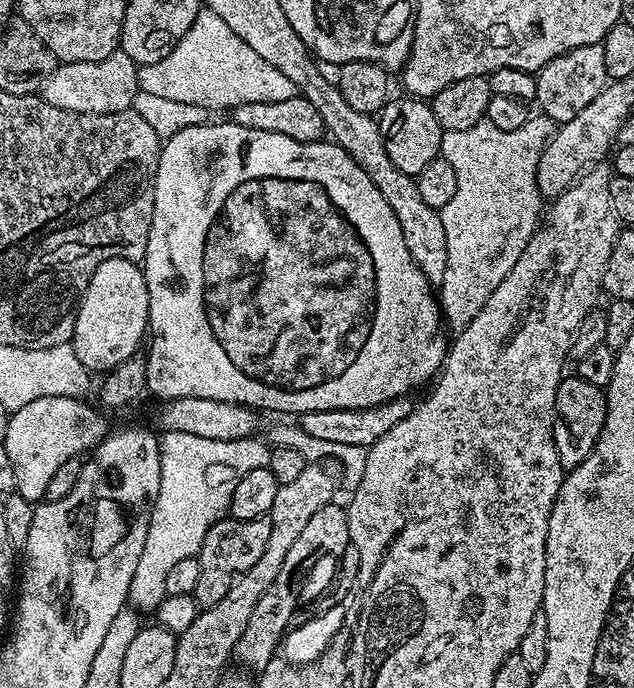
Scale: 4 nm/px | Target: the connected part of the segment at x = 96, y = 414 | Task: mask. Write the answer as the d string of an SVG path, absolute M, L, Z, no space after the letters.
M47 396L9 415L2 447L6 454L10 454L10 462L14 466L15 495L33 502L43 501L54 470L91 453L109 435L108 420L103 416L105 413L99 407L91 408L88 402L79 396Z

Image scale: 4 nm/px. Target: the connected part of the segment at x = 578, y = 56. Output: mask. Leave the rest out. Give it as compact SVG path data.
M603 43L578 46L566 54L555 56L545 68L540 69L536 76L535 103L540 104L539 111L549 116L557 125L565 124L570 122L570 118L574 118L574 114L582 114L582 110L586 110L586 106L590 106L590 102L594 102L594 98L598 98L598 94L602 94L602 90L608 87L609 83Z

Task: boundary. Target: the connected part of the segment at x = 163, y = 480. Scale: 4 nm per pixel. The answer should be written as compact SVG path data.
M164 432L160 440L160 481L158 494L152 504L152 512L148 516L148 533L142 545L142 554L138 557L138 566L131 569L130 579L126 584L126 600L133 609L155 610L166 596L166 574L182 558L199 557L202 538L206 538L206 530L229 515L231 496L250 470L268 467L269 445L263 439L256 440L255 435L237 440L219 440L218 438L200 438L198 434L182 434L181 432Z

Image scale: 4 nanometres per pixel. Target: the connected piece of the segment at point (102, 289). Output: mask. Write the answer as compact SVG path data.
M122 258L99 264L80 298L80 309L76 312L76 333L70 343L74 354L78 354L78 362L82 362L89 373L107 374L126 362L126 358L141 351L148 331L148 291L143 267Z

